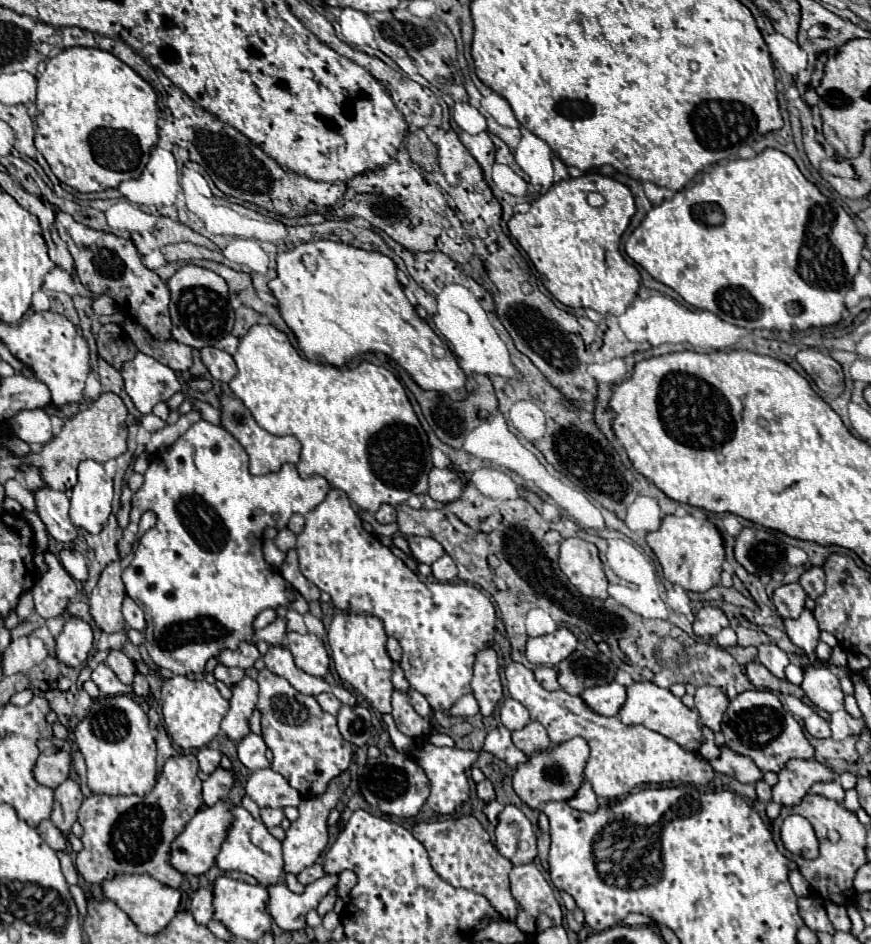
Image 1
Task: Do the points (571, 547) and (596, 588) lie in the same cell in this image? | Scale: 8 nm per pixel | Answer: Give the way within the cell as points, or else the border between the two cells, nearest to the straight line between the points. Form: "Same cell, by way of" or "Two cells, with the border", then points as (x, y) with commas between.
Same cell, by way of (596, 581)

